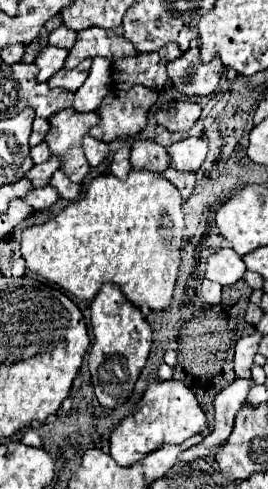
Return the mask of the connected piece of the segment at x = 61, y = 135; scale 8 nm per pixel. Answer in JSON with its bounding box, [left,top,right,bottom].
[44,108,98,182]

